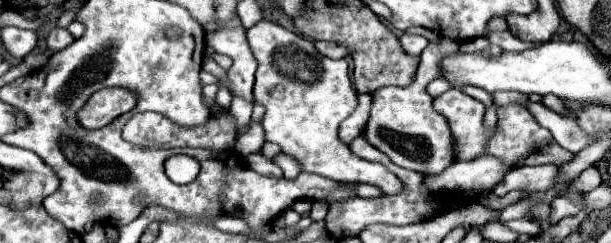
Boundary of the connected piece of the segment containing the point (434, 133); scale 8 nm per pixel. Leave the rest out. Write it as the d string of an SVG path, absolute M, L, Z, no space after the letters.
M444 38L440 44L428 44L420 54L416 76L406 88L384 86L372 94L372 110L364 132L368 132L368 142L382 148L382 152L398 166L416 170L422 174L440 174L448 164L454 164L452 134L446 118L442 118L434 106L430 94L426 94L426 78L440 78L438 64L442 56L458 50L458 42Z

